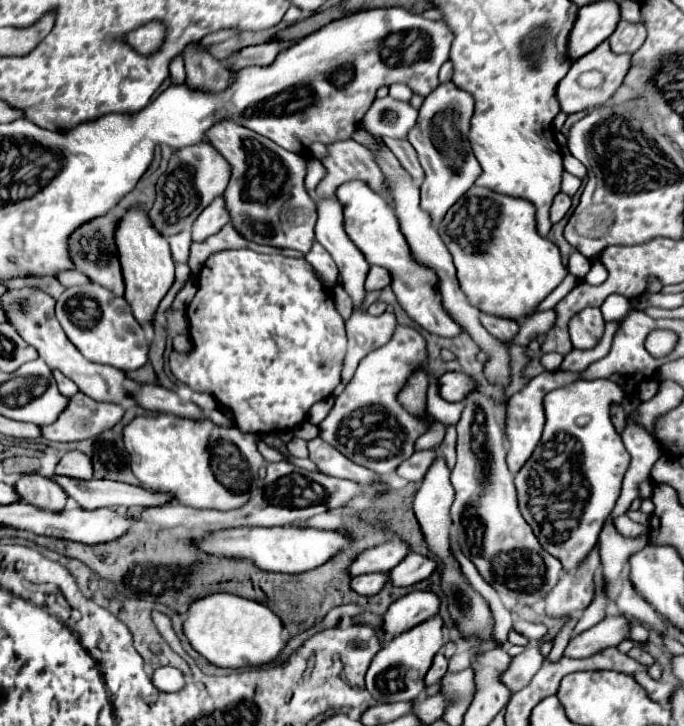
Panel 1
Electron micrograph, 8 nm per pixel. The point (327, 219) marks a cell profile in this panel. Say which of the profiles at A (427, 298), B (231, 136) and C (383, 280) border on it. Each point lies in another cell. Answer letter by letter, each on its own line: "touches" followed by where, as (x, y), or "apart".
A: touches (347, 233)
B: touches (315, 213)
C: touches (365, 279)

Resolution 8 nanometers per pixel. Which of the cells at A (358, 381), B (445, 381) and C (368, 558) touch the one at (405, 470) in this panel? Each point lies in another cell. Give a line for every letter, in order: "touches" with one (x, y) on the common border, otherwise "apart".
A: touches (403, 461)
B: apart
C: apart

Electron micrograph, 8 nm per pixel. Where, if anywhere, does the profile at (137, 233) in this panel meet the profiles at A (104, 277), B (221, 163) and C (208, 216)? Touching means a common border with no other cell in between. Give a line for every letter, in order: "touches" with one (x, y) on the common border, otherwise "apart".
A: touches (116, 256)
B: touches (155, 228)
C: apart

